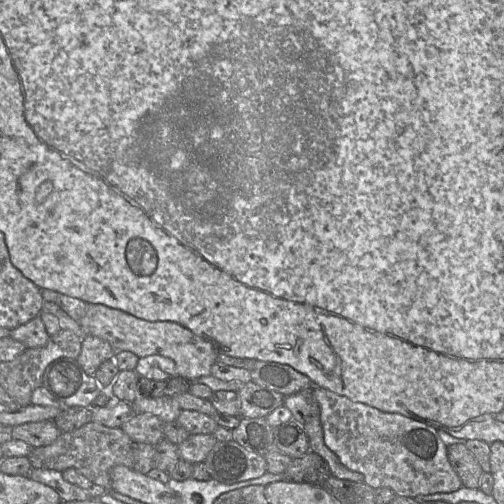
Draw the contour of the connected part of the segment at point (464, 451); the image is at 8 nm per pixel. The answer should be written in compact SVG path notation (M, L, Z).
M464 444L447 446L447 457L450 465L462 481L462 486L479 488L484 473L480 463Z

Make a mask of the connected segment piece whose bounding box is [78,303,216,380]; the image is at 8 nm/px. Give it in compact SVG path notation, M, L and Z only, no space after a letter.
M88 303L87 311L78 323L86 334L108 342L115 353L129 351L139 358L150 355L170 358L175 363L178 376L187 380L211 375L212 366L216 362L216 352L210 342L175 322L151 322L103 304Z

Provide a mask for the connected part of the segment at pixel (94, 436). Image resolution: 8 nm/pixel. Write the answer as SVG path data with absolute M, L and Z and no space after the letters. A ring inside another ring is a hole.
M90 421L84 426L61 435L47 446L36 447L28 456L32 469L52 469L63 472L74 468L93 483L111 491L111 470L118 465L148 474L154 468L155 446L132 440L121 428L111 428Z

